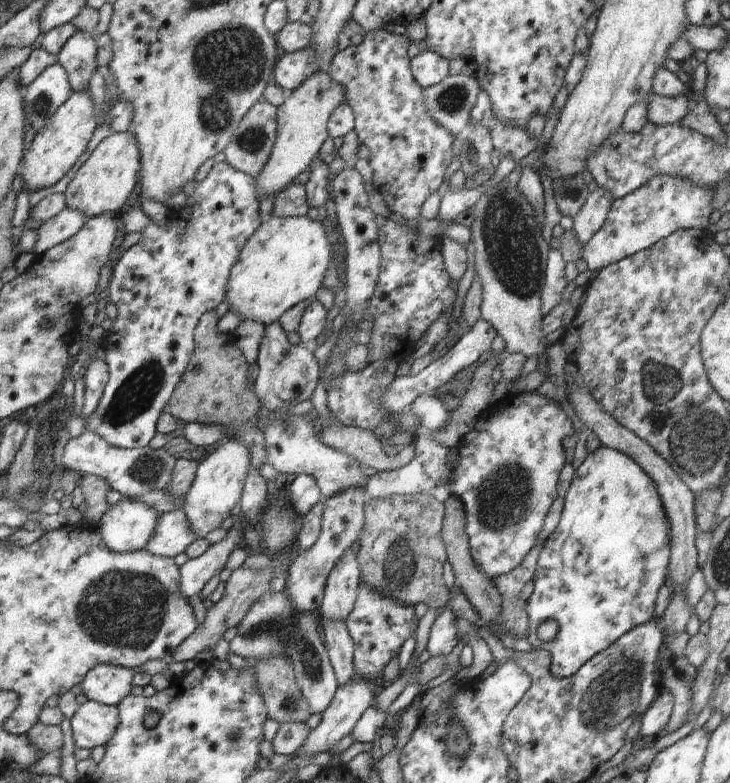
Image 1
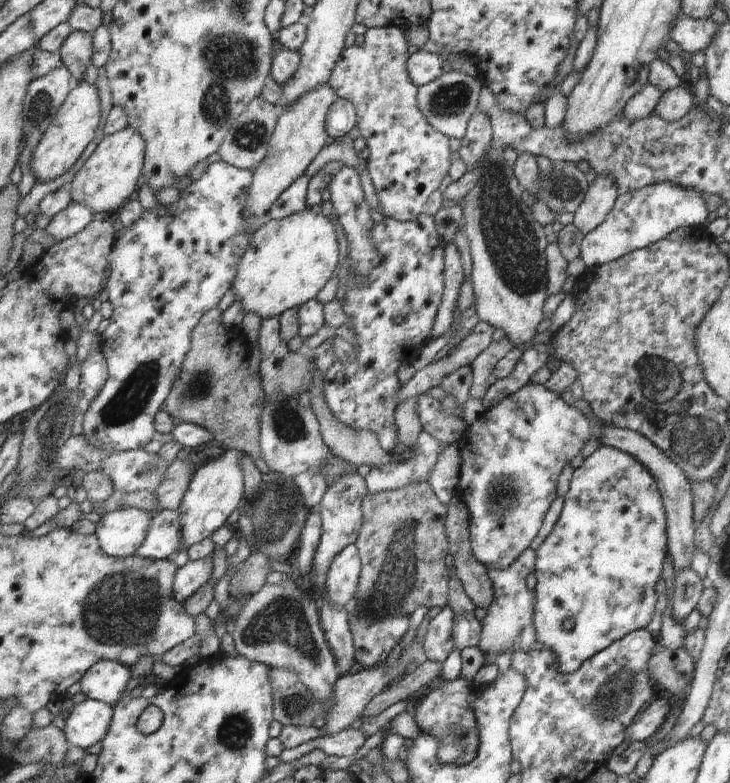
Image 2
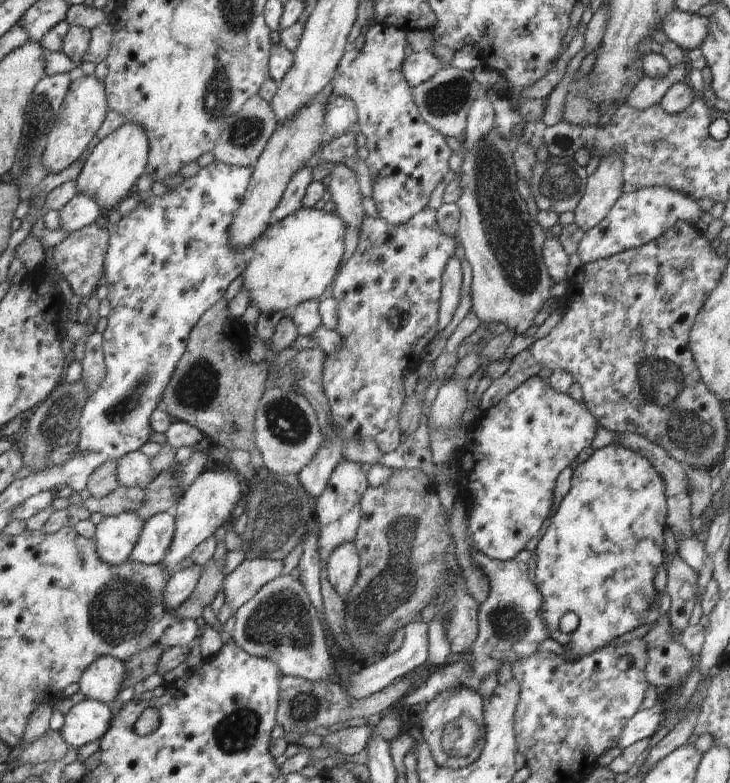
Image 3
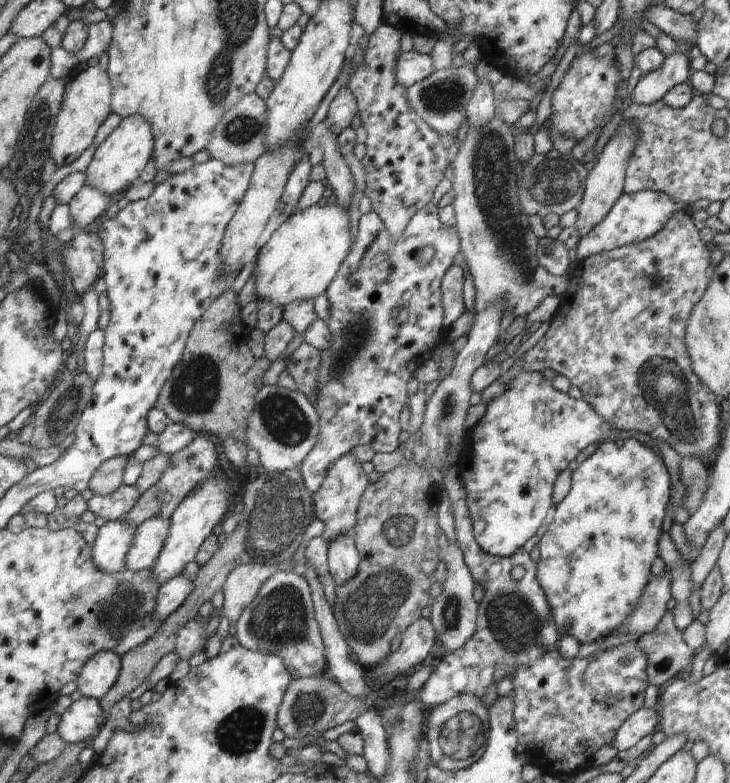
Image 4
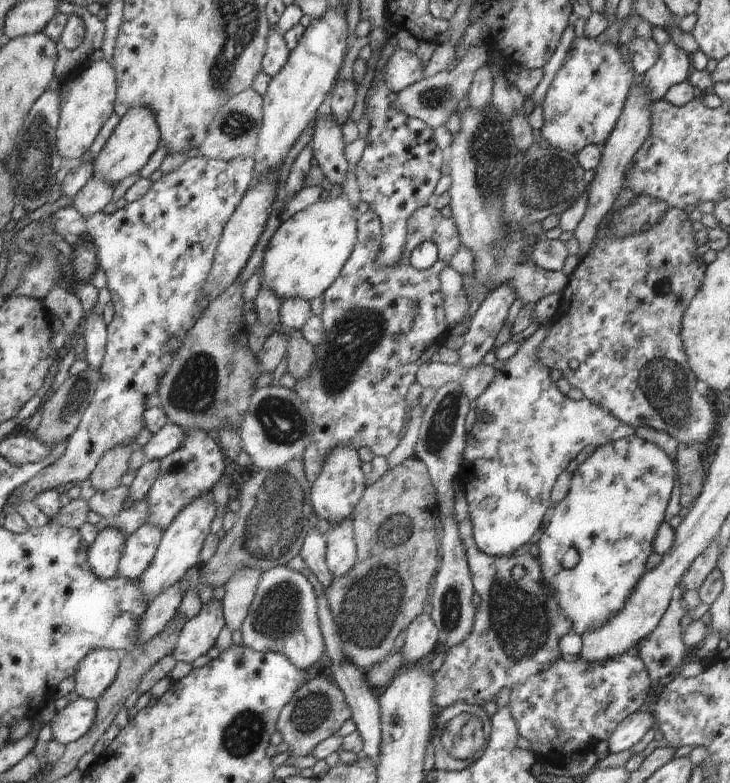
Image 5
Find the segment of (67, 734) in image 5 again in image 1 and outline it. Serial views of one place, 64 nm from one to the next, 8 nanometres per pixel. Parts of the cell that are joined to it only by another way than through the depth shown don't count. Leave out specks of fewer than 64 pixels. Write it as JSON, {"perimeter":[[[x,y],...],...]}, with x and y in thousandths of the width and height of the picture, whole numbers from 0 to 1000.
{"perimeter":[[[122,894],[104,907],[96,925],[105,955],[145,953],[162,927],[160,900]]]}

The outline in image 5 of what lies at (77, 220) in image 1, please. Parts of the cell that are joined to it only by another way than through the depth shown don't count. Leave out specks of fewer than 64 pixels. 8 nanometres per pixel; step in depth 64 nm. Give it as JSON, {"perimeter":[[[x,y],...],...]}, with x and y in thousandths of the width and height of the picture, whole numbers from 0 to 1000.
{"perimeter":[[[127,225],[101,250],[99,263],[112,276],[129,276],[133,271],[140,271],[153,255],[156,240],[156,235],[148,232],[145,227]]]}

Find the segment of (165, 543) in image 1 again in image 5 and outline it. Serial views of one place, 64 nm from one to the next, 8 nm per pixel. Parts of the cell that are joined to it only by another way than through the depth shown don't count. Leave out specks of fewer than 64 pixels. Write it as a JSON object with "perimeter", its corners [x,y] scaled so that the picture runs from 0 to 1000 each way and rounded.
{"perimeter":[[[205,667],[195,669],[170,693],[170,705],[162,718],[162,736],[178,741],[190,741],[195,732],[205,723],[216,695],[225,685],[225,677]]]}

